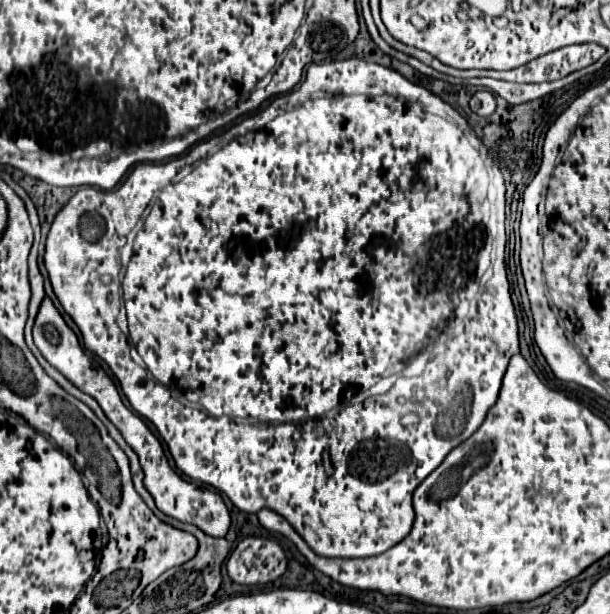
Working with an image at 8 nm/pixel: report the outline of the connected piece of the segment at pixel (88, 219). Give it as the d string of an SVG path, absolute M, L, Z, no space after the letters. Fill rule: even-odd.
M350 58L350 60L342 60L342 62L330 62L330 64L310 64L310 68L308 68L308 72L306 72L306 78L304 78L304 82L302 82L302 86L300 86L300 88L296 88L296 90L294 90L294 92L288 92L288 94L282 94L282 96L278 96L278 98L274 98L274 100L272 100L272 104L270 104L270 106L268 106L268 108L264 108L264 110L260 110L260 112L258 112L258 114L254 114L254 116L250 116L250 118L246 118L246 120L242 120L242 122L240 122L240 124L234 124L234 126L232 126L232 128L228 128L228 130L226 130L226 132L222 132L222 134L218 134L218 136L211 136L211 137L210 137L210 138L208 138L208 140L204 140L204 142L200 142L200 144L198 144L198 146L194 146L194 148L192 148L192 150L190 150L190 152L186 152L186 156L178 156L178 158L173 158L173 159L174 159L174 160L170 160L170 162L166 162L166 164L150 164L150 162L144 162L144 164L138 164L138 166L136 166L136 168L134 168L134 169L133 169L133 170L132 170L132 172L130 172L130 176L128 176L128 178L126 178L126 182L124 182L124 184L122 184L122 186L120 186L120 188L118 188L118 190L110 190L110 192L104 192L104 190L96 190L96 188L82 188L82 190L80 190L80 192L76 192L76 194L74 194L74 196L72 196L72 198L70 198L70 200L68 200L68 204L66 204L66 206L64 206L64 208L62 208L62 210L60 210L60 212L58 212L58 214L56 214L56 218L54 218L54 222L52 222L52 228L50 228L50 234L48 234L48 240L46 240L46 254L44 254L44 264L46 264L46 270L48 270L48 276L50 276L50 282L52 282L52 288L54 288L54 292L56 292L56 296L58 296L58 300L60 300L60 304L62 304L62 308L64 308L64 310L66 310L66 314L70 314L70 316L72 316L72 320L74 320L74 322L76 322L76 326L78 326L78 328L80 328L80 332L82 332L82 338L84 338L84 346L86 346L86 348L88 348L88 350L90 350L90 352L94 352L94 354L98 354L98 356L100 356L100 358L102 358L102 360L104 360L104 362L106 362L106 364L108 364L108 366L110 366L110 370L112 370L112 372L114 372L114 376L116 376L116 378L122 378L122 382L120 382L120 384L122 384L122 392L124 392L124 396L126 396L126 398L128 398L128 402L130 402L130 406L132 406L132 408L134 408L134 410L136 410L136 412L138 412L138 414L140 414L140 416L144 416L144 418L148 418L148 420L150 420L150 422L152 422L152 424L154 424L154 426L156 426L156 430L158 430L158 434L160 434L160 436L162 436L162 440L164 440L164 442L166 442L166 444L168 444L168 450L170 450L170 454L172 454L172 458L174 458L174 462L176 462L176 466L178 466L178 470L180 470L180 472L184 472L184 474L186 474L186 476L188 476L188 478L192 478L192 480L198 480L198 482L204 482L204 484L208 484L208 486L212 486L212 488L216 488L216 490L218 490L218 492L222 492L222 494L226 494L226 496L228 496L228 498L230 498L230 500L232 500L232 504L234 504L234 506L236 506L236 508L240 508L240 510L244 510L244 512L252 512L252 514L254 514L254 512L258 512L258 510L260 510L260 508L270 508L270 510L274 510L274 512L278 512L278 514L282 514L282 516L284 516L284 518L286 518L286 520L288 520L288 522L290 522L290 524L292 524L292 528L294 528L294 530L296 530L296 532L298 532L298 534L300 534L300 536L302 536L302 538L304 538L304 540L306 540L306 544L308 544L308 546L310 546L310 548L312 548L312 550L314 550L314 552L316 552L316 554L320 554L320 556L328 556L328 558L332 558L332 556L334 556L334 558L336 558L336 556L338 556L338 558L366 558L366 556L376 556L376 554L382 554L382 552L386 552L386 550L390 550L390 548L392 548L392 546L394 546L394 544L398 544L398 542L400 542L400 540L404 540L404 538L406 538L406 536L408 536L408 532L410 532L410 528L412 528L412 522L414 522L414 508L412 508L412 492L414 492L414 490L416 490L416 488L418 488L418 484L420 484L420 482L422 482L422 480L424 480L424 478L426 478L426 476L428 476L428 474L430 474L430 472L432 472L432 470L436 470L436 468L438 468L438 466L440 466L440 464L442 464L442 460L444 460L444 458L446 458L446 454L448 454L448 452L450 452L450 450L452 450L452 448L456 448L456 446L458 446L458 444L460 444L460 442L464 442L464 440L468 440L468 438L470 438L470 436L472 436L472 434L474 434L474 430L476 430L476 428L478 428L478 426L480 426L480 424L482 424L482 422L484 422L484 418L486 418L486 412L488 412L488 410L490 410L490 406L492 406L492 404L494 404L494 402L496 402L496 400L498 400L498 392L500 392L500 386L502 386L502 376L504 376L504 372L506 372L506 366L508 366L508 362L510 362L510 356L514 356L514 354L518 354L518 352L520 352L520 346L518 346L518 322L516 322L516 312L514 312L514 305L513 305L513 303L512 303L512 300L511 300L511 295L510 295L510 283L509 283L509 281L508 281L508 278L507 278L507 271L506 271L506 268L504 268L504 244L506 244L506 243L507 243L507 240L508 240L508 237L507 237L507 234L504 234L504 208L506 208L506 188L504 188L504 178L502 178L502 174L500 174L500 168L498 168L498 166L496 166L496 164L494 164L494 162L492 162L492 158L490 158L490 156L488 156L488 150L486 150L486 146L484 146L484 144L482 144L482 140L480 140L480 138L478 138L478 136L476 136L476 134L474 134L474 130L470 130L470 126L468 126L468 124L466 124L466 120L464 120L464 118L462 118L462 116L460 116L460 114L458 114L458 112L456 112L456 110L454 110L454 108L452 108L452 106L448 106L448 104L446 104L446 102L442 102L442 100L440 100L440 98L438 98L438 96L434 96L434 94L432 94L432 92L428 92L428 90L426 90L426 88L422 88L422 86L416 86L416 84L412 84L412 82L408 82L408 80L406 80L406 78L404 78L404 76L400 76L400 74L398 74L398 72L396 72L396 70L392 70L392 68L384 68L384 66L380 66L380 64L372 64L372 62L364 62L364 60L358 60L358 58ZM156 194L158 194L158 198L156 198L156 202L154 202L154 204L152 204L152 210L150 210L150 214L148 214L148 216L146 216L146 220L144 220L144 226L142 226L142 228L140 228L140 230L138 230L138 236L136 236L136 242L134 242L134 256L132 256L132 260L130 260L130 264L128 264L128 274L126 274L126 276L124 276L124 282L122 282L122 288L124 288L124 307L125 307L125 309L126 309L126 316L127 316L127 321L128 321L128 328L129 328L129 337L130 337L130 338L132 338L132 342L134 342L134 346L136 346L136 350L138 350L138 354L140 354L140 356L142 356L142 360L144 360L144 364L146 364L146 368L142 368L142 366L138 366L138 364L136 364L136 362L134 362L134 360L132 360L132 358L131 358L131 355L130 355L130 350L131 350L131 347L130 347L130 345L129 345L129 342L128 342L128 337L127 337L127 340L126 340L126 336L124 336L124 335L126 335L126 334L125 334L125 332L124 332L124 331L123 331L123 329L121 329L121 327L120 327L120 326L118 326L118 312L120 312L120 306L122 306L122 302L120 302L120 248L122 248L122 246L124 246L124 244L126 244L126 236L128 236L128 232L130 232L130 230L132 230L132 228L134 228L134 226L136 226L136 224L138 224L138 220L140 220L140 218L142 218L142 214L144 214L144 210L146 210L146 208L148 208L148 204L150 204L150 200L152 200L152 196L156 196ZM450 230L454 230L454 282L450 282ZM474 282L476 282L476 284L478 284L478 286L480 286L480 292L478 292L478 294L480 294L480 296L474 296L474 292L470 292L470 284L474 284ZM452 290L456 290L456 296L472 296L472 300L470 300L470 308L468 308L468 314L466 314L466 310L464 310L464 312L460 312L460 316L458 316L458 310L456 310L456 306L454 306L454 302L452 302ZM450 322L456 322L456 330L448 330L448 332L446 332L446 334L450 334L450 336L448 336L448 338L450 338L450 342L446 342L446 340L444 340L444 334L440 334L440 332L444 332L444 330L446 330L446 324L450 324ZM359 393L363 393L363 398L361 398L361 399L360 399L360 400L358 400L358 402L356 402L356 401L355 401L355 396L356 396L356 395L357 395L357 394L359 394Z

